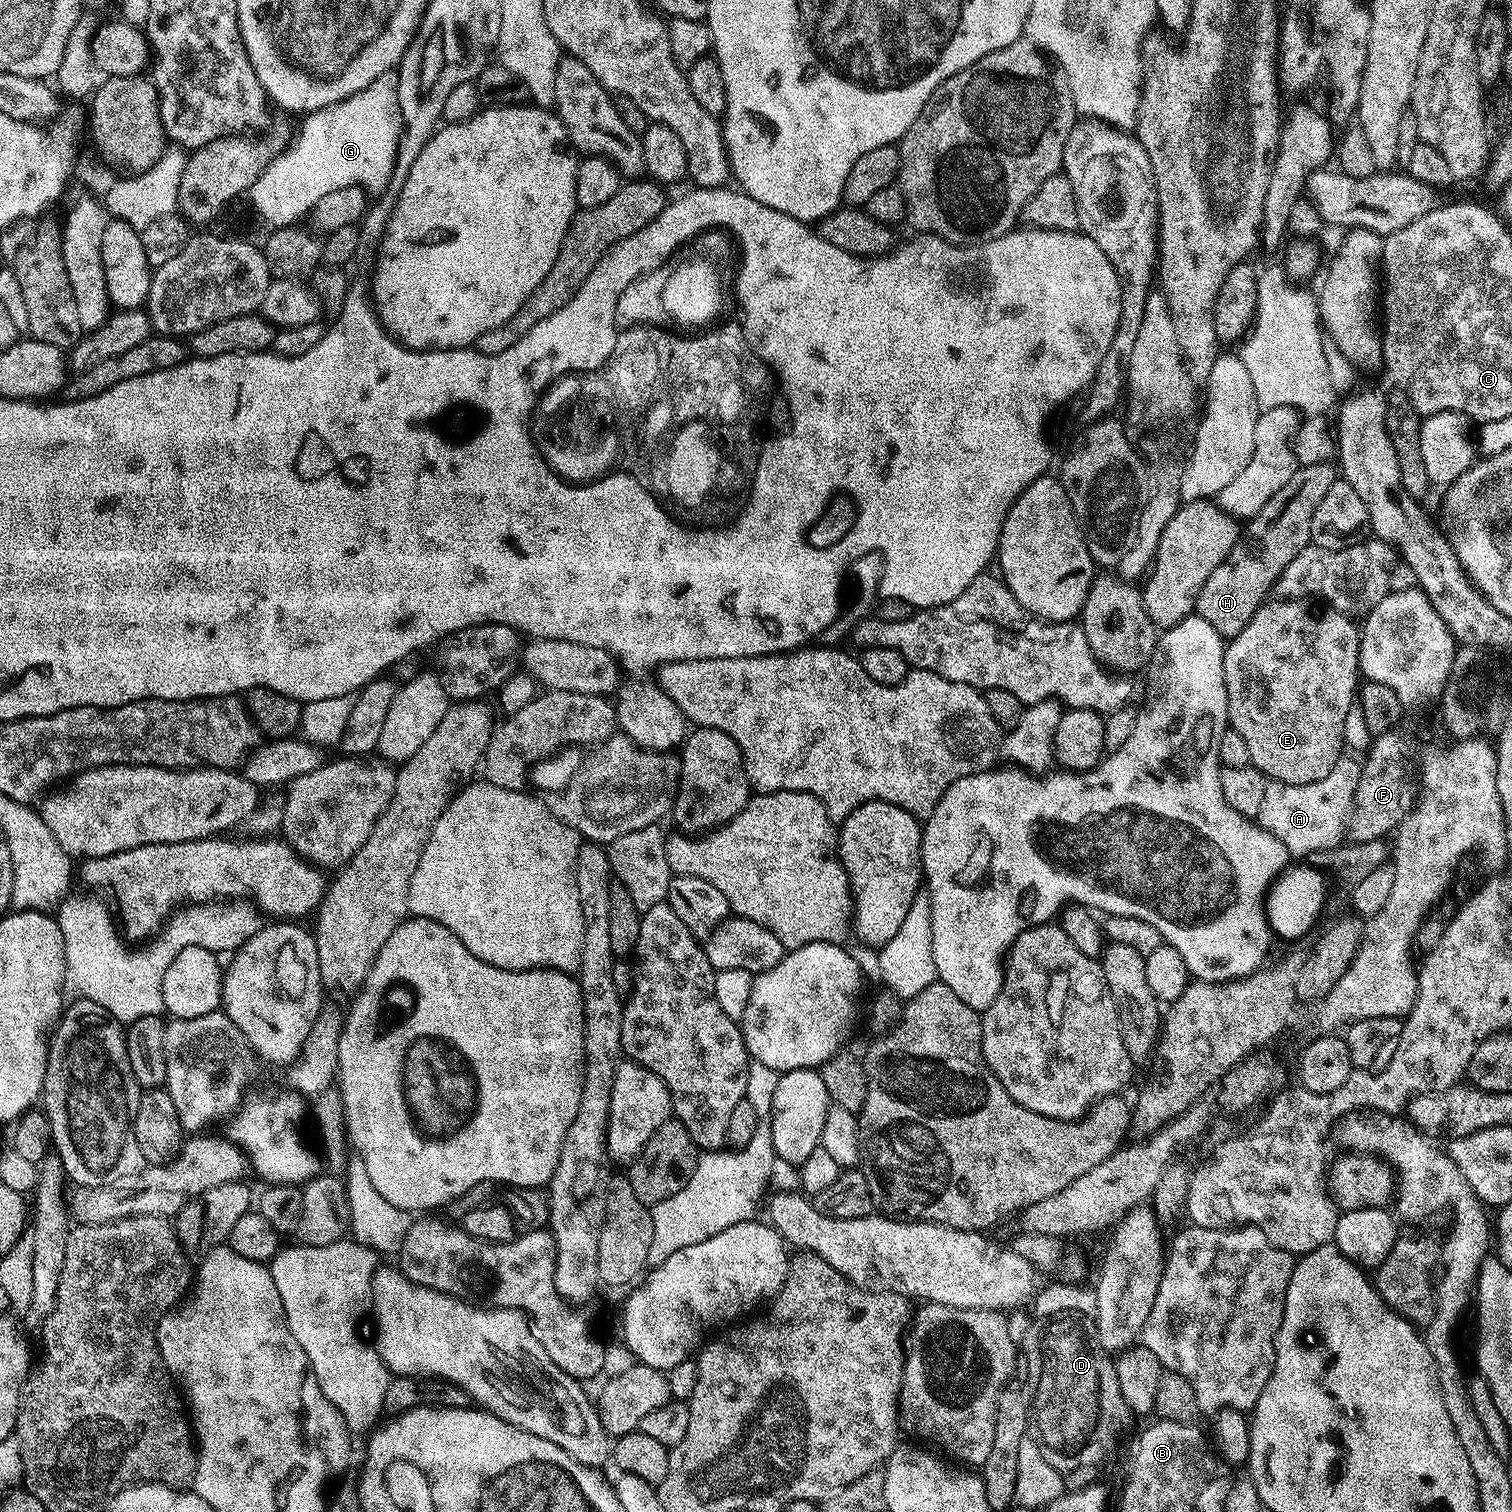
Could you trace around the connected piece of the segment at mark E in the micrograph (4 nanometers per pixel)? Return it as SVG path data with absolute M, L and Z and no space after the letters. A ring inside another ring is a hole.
M1271 599L1261 604L1259 610L1246 622L1246 626L1237 636L1227 641L1224 650L1224 681L1226 682L1226 698L1228 699L1228 722L1230 727L1246 741L1250 749L1252 767L1268 777L1269 780L1286 782L1287 784L1305 784L1306 782L1318 782L1334 770L1334 762L1338 762L1345 751L1343 727L1346 723L1346 714L1358 696L1358 681L1360 675L1360 630L1354 623L1353 617L1344 616L1327 606L1311 608L1307 599L1281 600Z

